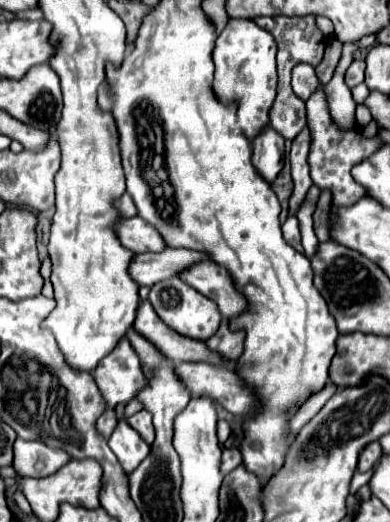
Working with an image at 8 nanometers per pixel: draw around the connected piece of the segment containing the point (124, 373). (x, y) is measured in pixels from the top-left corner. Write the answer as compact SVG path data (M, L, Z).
M125 336L119 340L115 350L99 362L93 370L93 378L109 408L127 404L145 386L141 362Z

